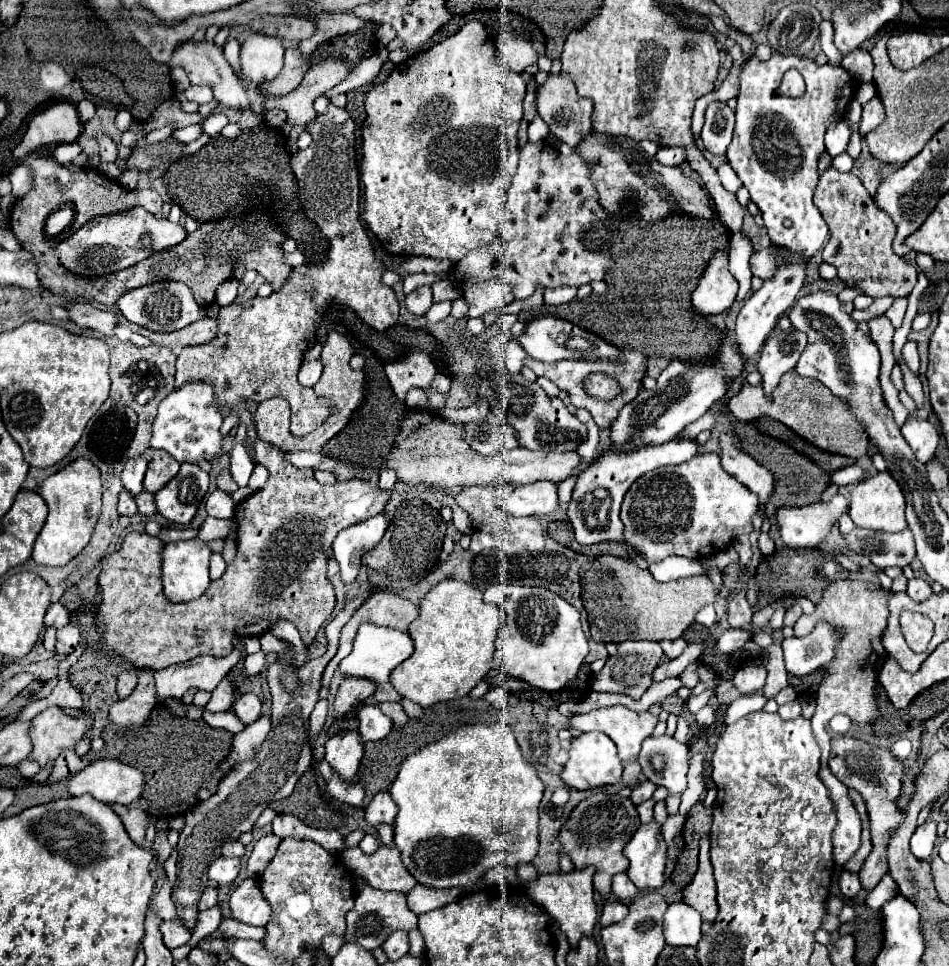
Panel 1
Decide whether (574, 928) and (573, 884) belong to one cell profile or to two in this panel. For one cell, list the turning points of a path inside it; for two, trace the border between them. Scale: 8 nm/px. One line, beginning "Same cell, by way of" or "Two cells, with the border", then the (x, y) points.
Same cell, by way of (579, 901)

